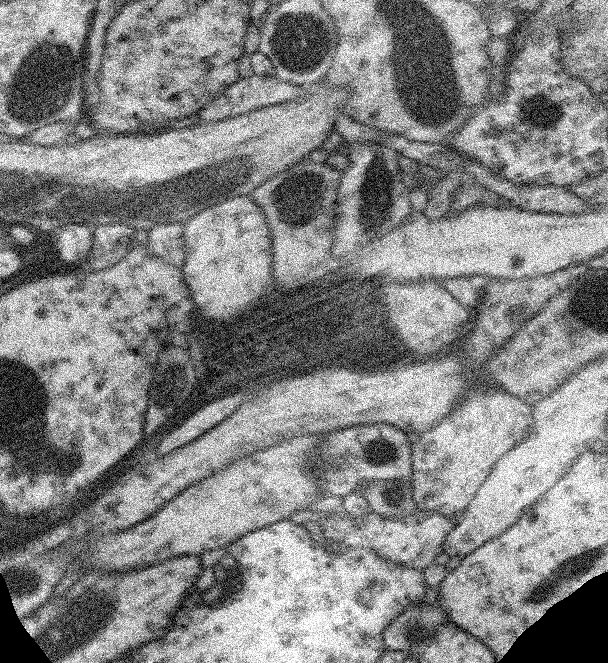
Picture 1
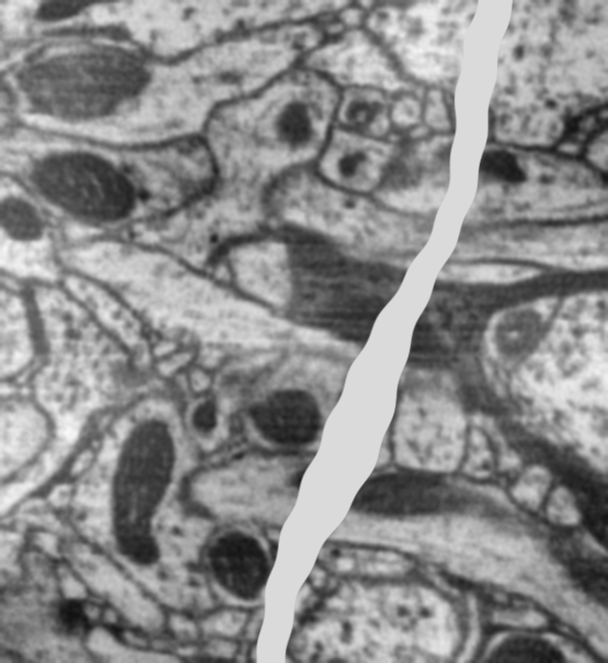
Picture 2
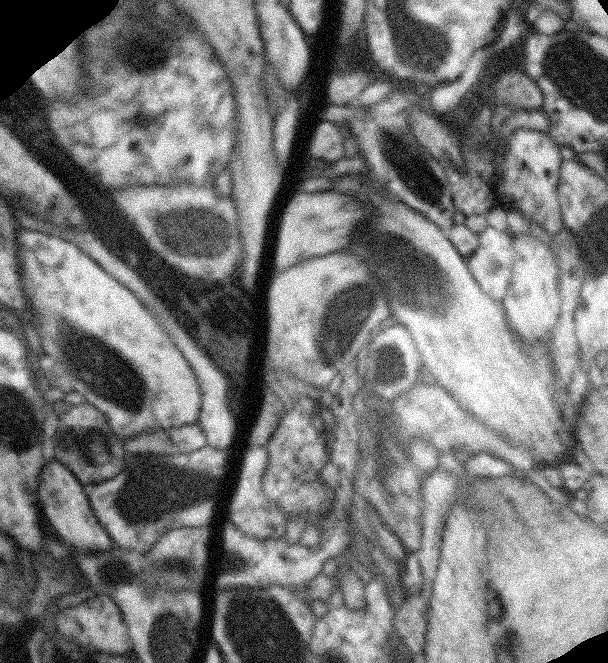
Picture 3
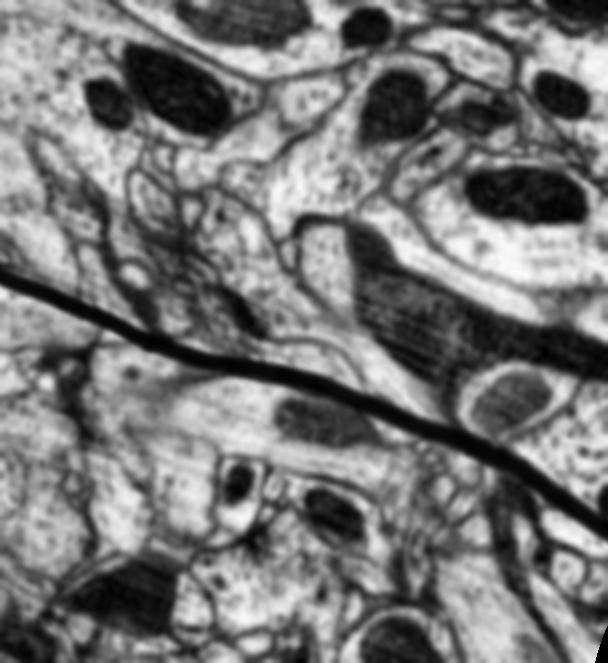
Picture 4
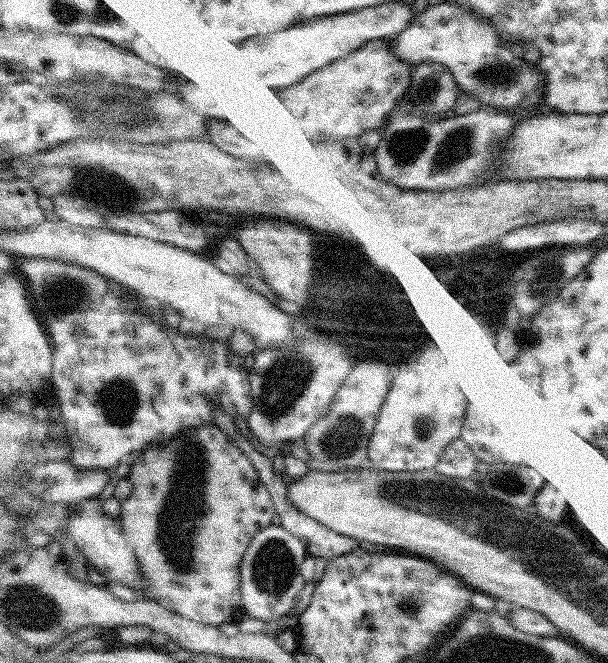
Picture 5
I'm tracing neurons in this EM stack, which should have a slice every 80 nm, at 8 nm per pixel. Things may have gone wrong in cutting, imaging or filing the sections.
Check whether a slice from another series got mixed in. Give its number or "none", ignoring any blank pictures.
none

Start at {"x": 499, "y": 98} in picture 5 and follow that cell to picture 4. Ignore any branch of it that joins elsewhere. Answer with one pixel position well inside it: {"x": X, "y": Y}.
{"x": 484, "y": 60}

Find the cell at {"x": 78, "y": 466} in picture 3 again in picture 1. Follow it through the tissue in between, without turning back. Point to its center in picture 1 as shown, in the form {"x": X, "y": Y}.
{"x": 390, "y": 500}

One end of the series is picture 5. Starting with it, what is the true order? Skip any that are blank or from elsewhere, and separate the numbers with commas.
5, 1, 2, 4, 3

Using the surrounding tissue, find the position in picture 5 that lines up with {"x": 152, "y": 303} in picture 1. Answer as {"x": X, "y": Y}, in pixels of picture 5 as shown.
{"x": 531, "y": 377}

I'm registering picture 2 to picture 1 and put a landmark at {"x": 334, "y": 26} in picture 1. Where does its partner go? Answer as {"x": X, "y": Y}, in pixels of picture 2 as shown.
{"x": 196, "y": 557}

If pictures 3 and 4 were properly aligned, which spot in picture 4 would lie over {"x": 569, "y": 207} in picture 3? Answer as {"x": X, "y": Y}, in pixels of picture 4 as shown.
{"x": 192, "y": 586}

